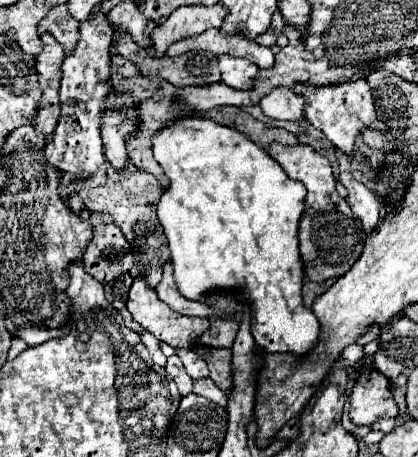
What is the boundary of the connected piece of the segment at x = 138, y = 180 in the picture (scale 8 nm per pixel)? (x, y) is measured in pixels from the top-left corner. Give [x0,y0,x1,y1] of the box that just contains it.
[69,167,169,287]

